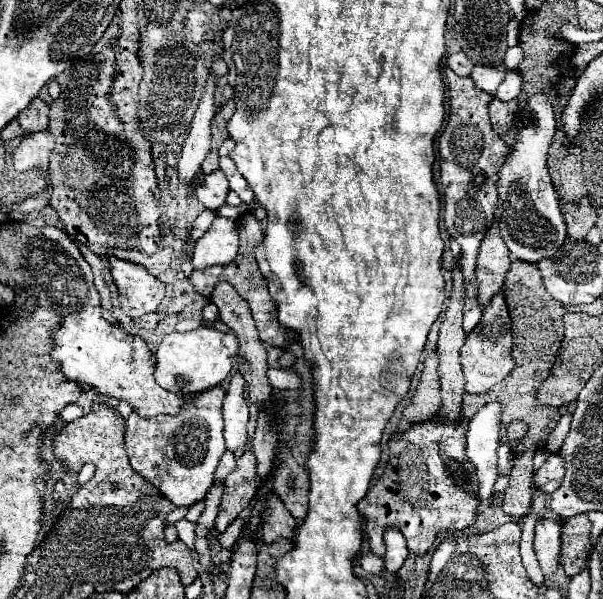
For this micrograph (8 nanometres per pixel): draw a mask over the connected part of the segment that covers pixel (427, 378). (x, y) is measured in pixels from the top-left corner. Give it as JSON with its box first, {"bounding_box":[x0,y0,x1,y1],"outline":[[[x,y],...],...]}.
{"bounding_box":[405,354,441,424],"outline":[[[431,354],[425,360],[425,368],[421,372],[415,396],[411,398],[411,404],[405,408],[405,420],[409,424],[421,424],[429,422],[437,416],[441,408],[439,398],[439,374],[437,374],[437,356]]]}

